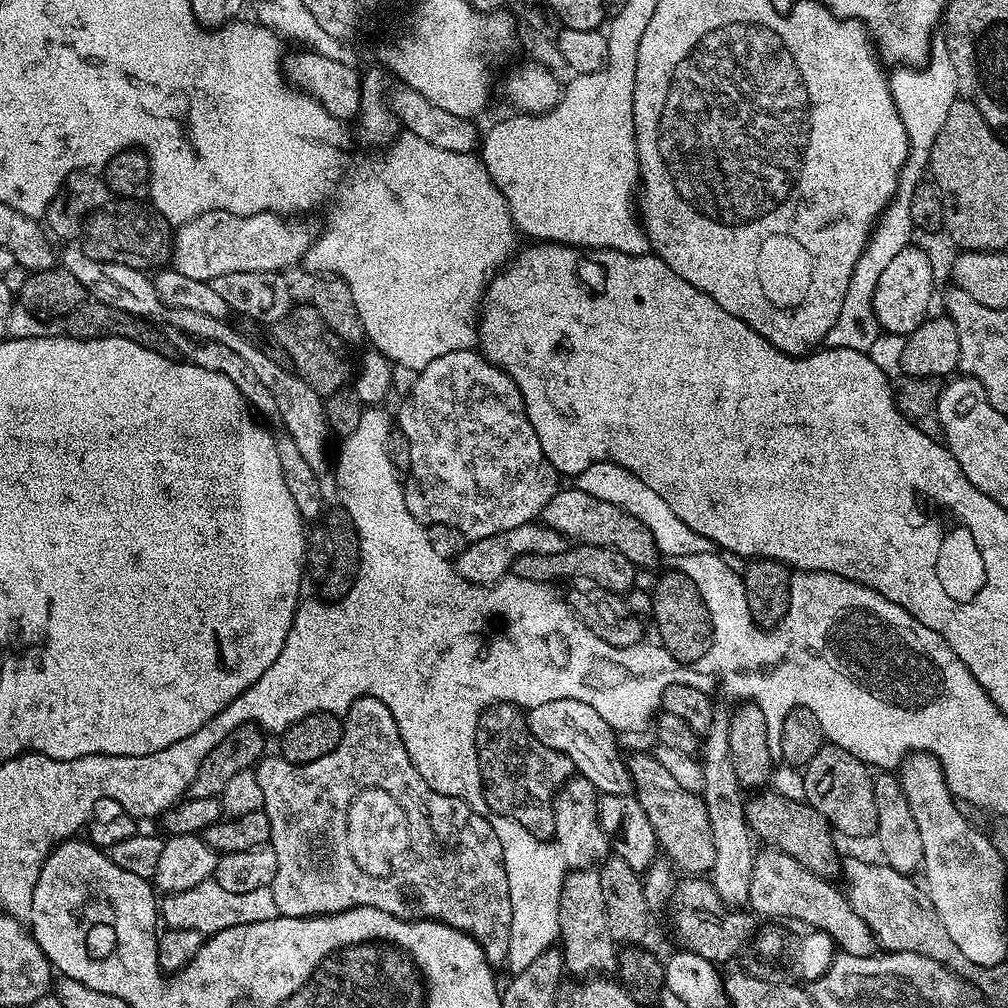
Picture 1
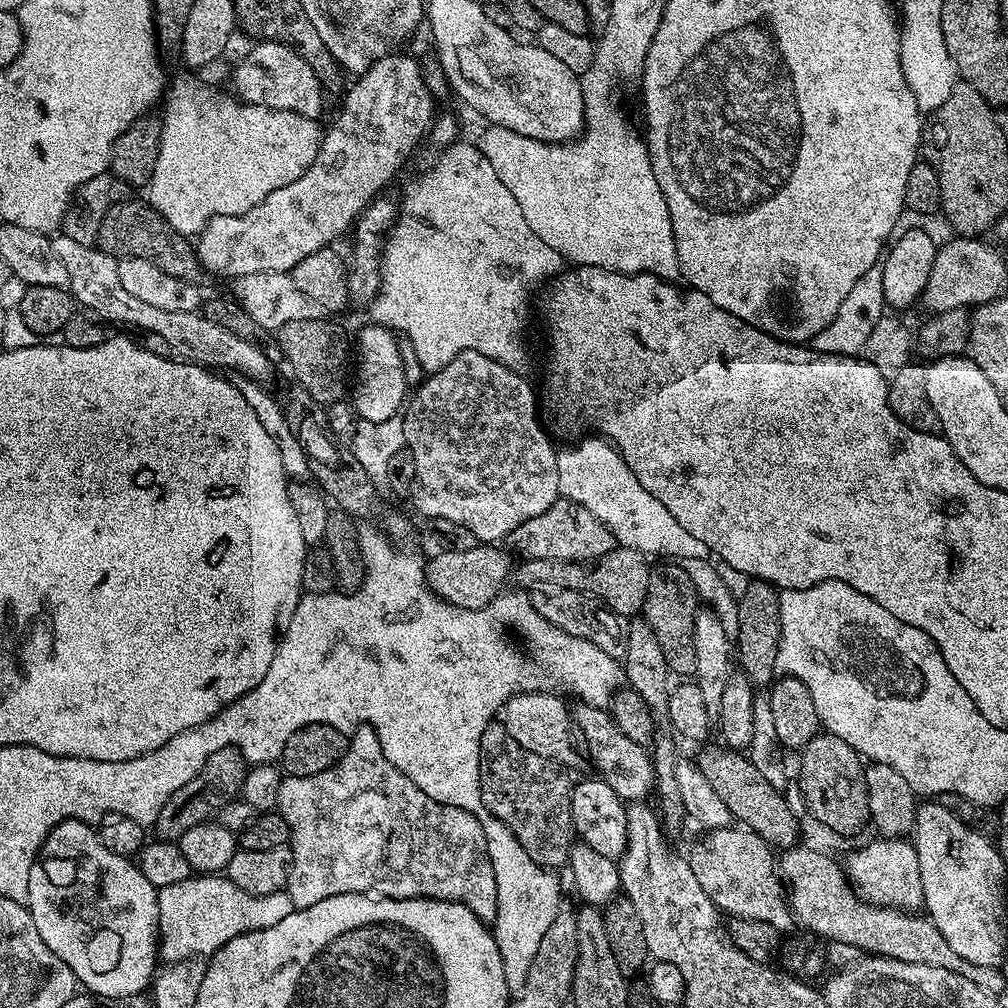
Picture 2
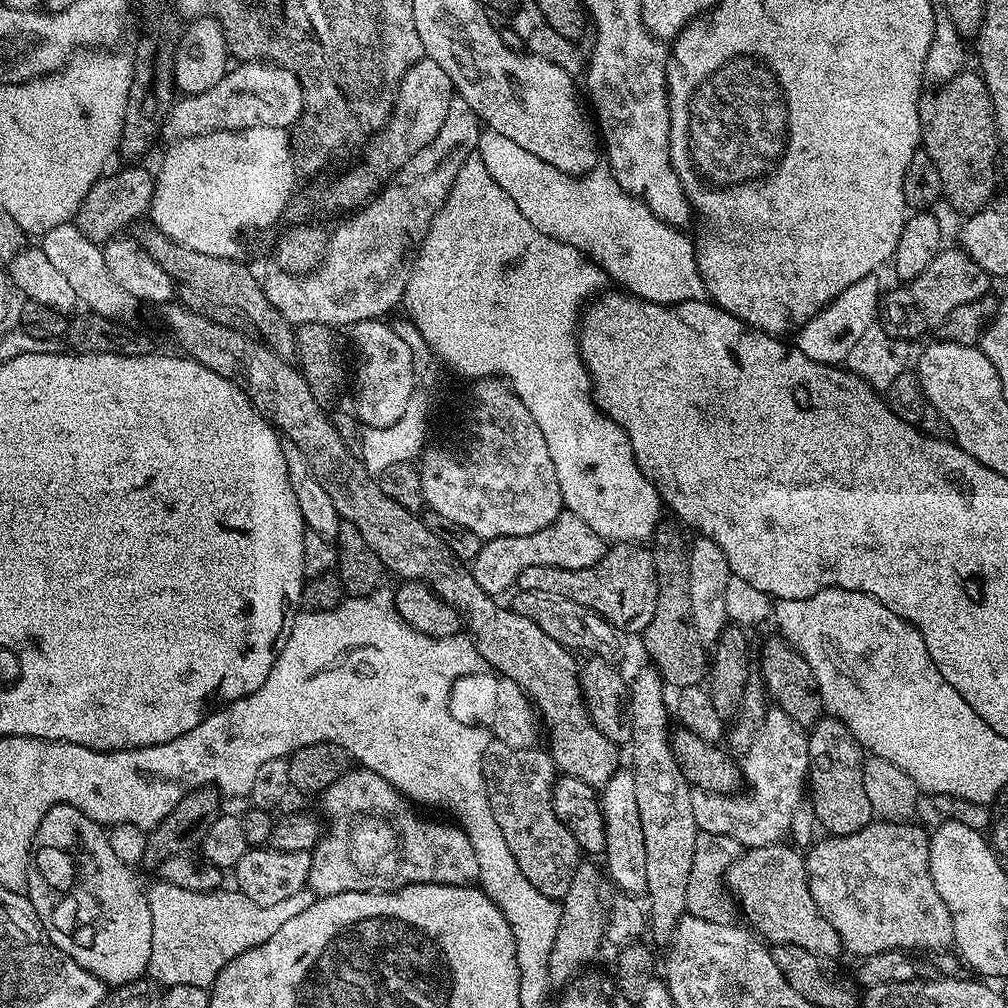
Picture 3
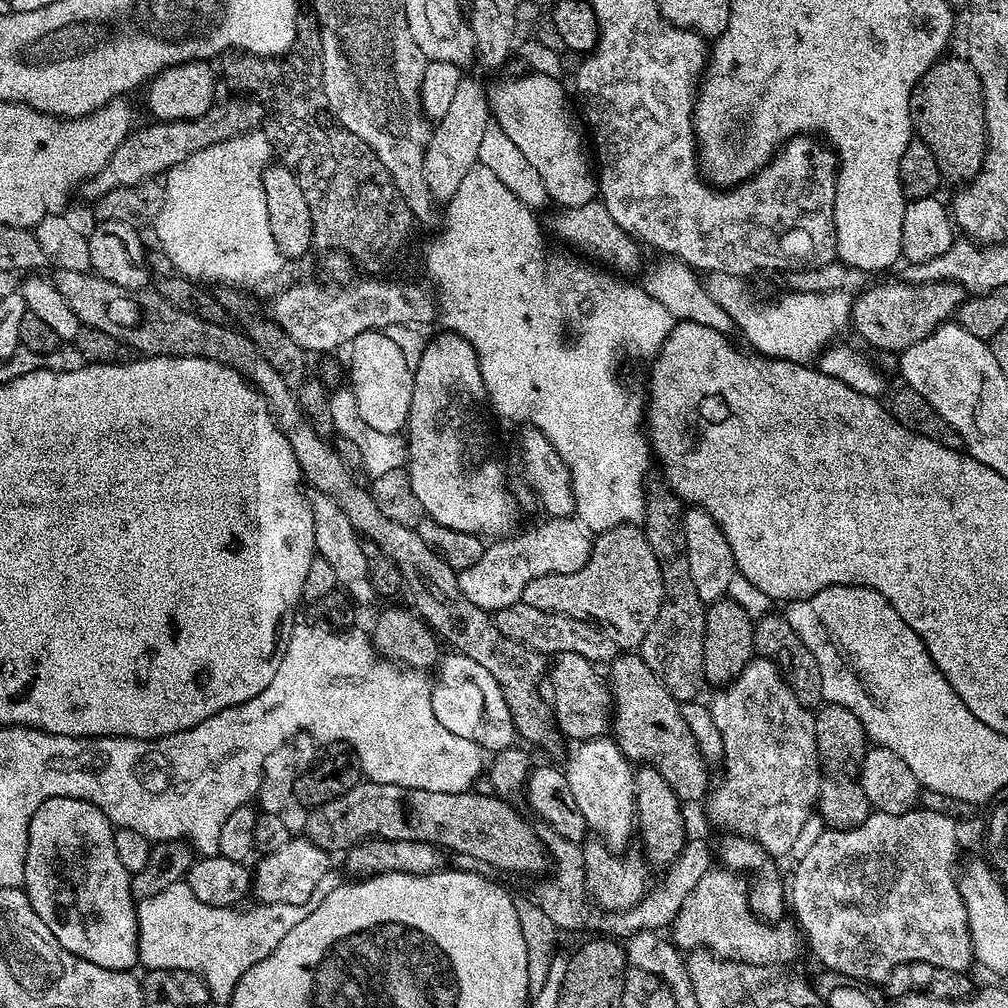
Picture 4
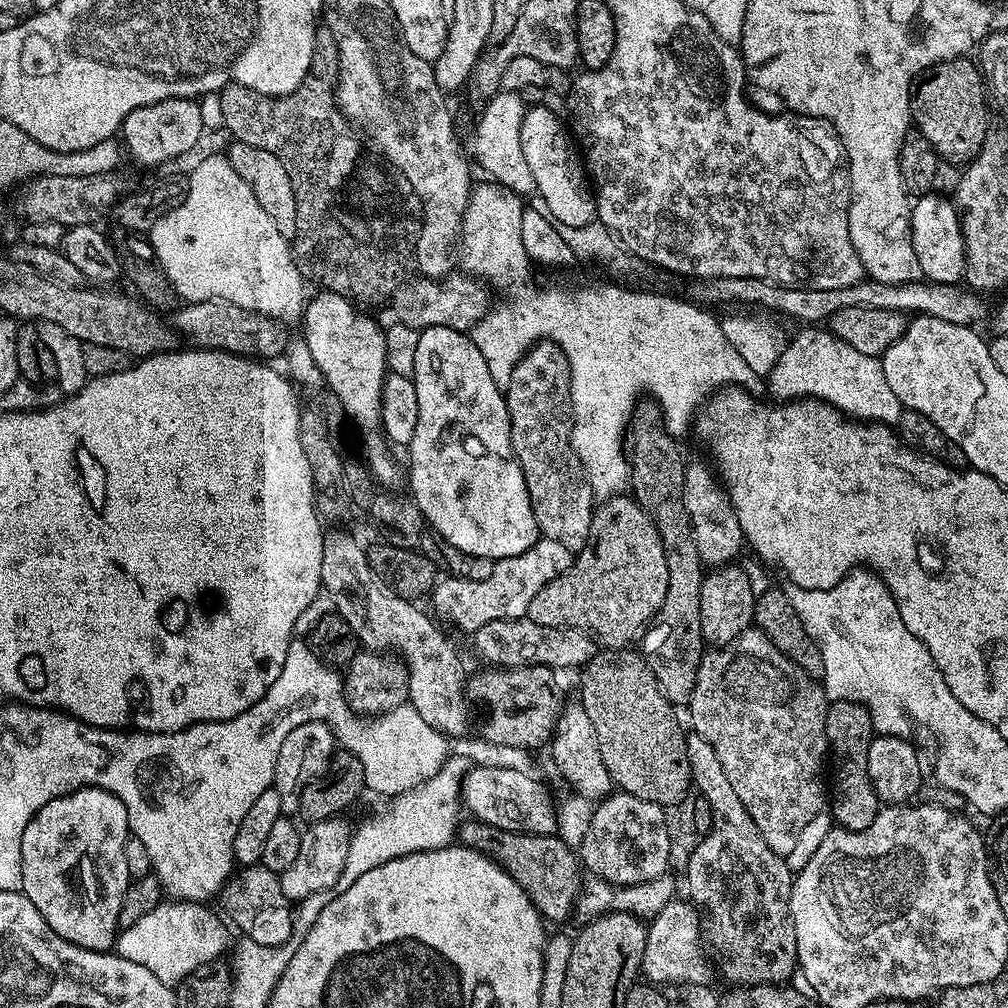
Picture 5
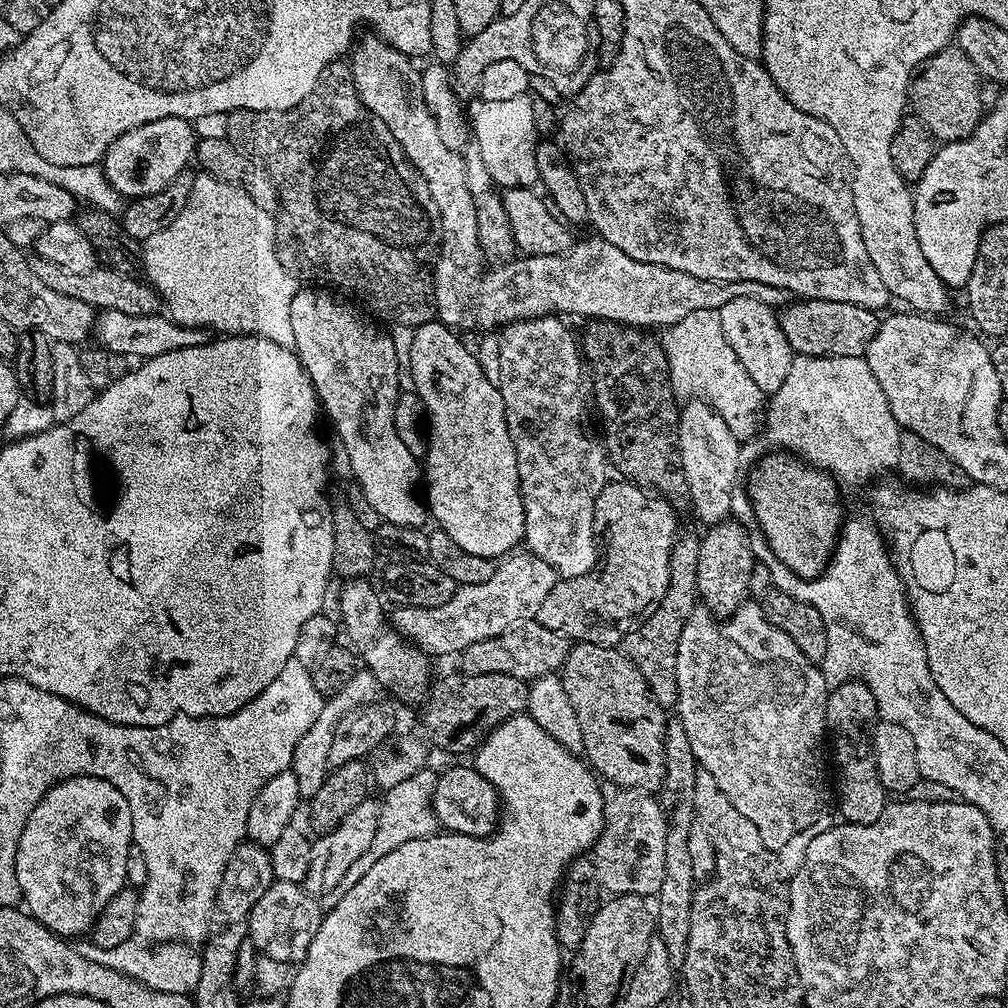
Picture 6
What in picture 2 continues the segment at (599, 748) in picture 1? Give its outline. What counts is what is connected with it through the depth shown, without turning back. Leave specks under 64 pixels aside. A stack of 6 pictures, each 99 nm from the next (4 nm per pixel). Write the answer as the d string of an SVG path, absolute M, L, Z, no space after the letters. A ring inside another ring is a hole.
M520 692L509 698L508 703L504 705L502 723L514 742L523 749L540 754L546 759L554 759L562 765L572 766L576 760L577 740L574 735L574 716L570 708L556 696L559 695L552 692Z

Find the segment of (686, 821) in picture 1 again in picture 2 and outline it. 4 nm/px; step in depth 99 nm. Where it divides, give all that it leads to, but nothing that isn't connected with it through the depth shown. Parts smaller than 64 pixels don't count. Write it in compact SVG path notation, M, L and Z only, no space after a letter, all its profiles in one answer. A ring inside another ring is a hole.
M583 702L577 703L575 706L577 708L574 708L574 724L575 727L578 729L579 735L582 737L582 740L583 740L582 735L584 735L584 740L586 743L588 743L588 752L590 755L592 755L592 760L594 763L596 763L597 770L600 771L597 772L599 779L606 781L606 783L608 783L608 785L610 786L610 790L614 790L614 794L618 794L620 796L621 801L624 802L647 801L649 799L647 796L650 795L651 797L656 787L655 766L652 764L652 756L650 755L649 749L647 747L640 745L638 742L634 742L633 739L628 738L626 734L623 733L622 730L619 729L618 725L613 720L611 711L602 708L595 708L594 706L590 706L589 704L585 704Z

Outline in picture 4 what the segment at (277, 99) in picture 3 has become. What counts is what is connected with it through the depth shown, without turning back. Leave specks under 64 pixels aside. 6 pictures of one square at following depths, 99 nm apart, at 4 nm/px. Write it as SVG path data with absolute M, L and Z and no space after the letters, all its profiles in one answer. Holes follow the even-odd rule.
M251 99L228 100L225 104L217 103L211 110L196 120L174 120L171 122L151 122L145 128L129 131L125 136L122 146L114 150L110 162L102 166L94 178L90 178L82 186L82 193L89 202L102 199L107 192L115 188L134 188L138 184L145 184L147 180L160 178L167 173L169 168L178 166L186 158L198 154L211 144L223 140L230 140L233 136L247 133L251 124L260 120L260 112L251 104Z

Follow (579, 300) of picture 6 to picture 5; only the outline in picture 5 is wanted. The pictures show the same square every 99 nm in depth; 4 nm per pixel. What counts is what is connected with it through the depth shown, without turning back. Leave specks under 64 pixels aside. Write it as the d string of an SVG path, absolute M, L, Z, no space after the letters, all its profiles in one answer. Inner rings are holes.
M453 274L442 280L413 279L394 297L395 319L399 323L408 324L419 330L430 326L450 326L459 332L471 333L490 310L490 303L488 304L489 285L483 279L473 278L468 274L460 275ZM718 276L704 278L692 288L690 293L693 301L704 306L713 306L722 301L742 300L752 304L762 304L774 308L786 316L794 316L808 326L816 326L827 321L838 310L847 308L886 308L905 314L927 314L949 320L955 324L975 325L975 320L984 316L983 295L972 290L956 291L951 284L933 282L913 282L910 284L887 284L871 278L865 278L860 283L842 290L814 290L813 288L798 288L777 284L771 280L755 280L754 278L738 278L737 276Z

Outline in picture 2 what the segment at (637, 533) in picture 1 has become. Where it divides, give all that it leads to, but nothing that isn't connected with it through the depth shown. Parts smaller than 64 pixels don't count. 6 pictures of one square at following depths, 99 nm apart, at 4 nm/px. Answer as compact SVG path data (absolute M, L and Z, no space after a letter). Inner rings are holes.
M563 498L556 500L554 506L550 506L550 510L538 514L538 518L530 518L530 522L522 522L518 530L514 530L506 537L506 544L520 558L529 560L550 558L581 562L596 560L599 556L605 556L610 550L618 547L612 531L602 522L598 522L598 518L594 518L594 514L586 510L586 506Z

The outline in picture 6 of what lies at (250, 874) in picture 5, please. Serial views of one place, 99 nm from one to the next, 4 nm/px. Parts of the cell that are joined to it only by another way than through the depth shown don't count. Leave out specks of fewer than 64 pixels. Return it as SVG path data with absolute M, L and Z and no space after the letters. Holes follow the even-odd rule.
M273 879L266 894L262 894L254 910L250 910L248 939L252 940L257 953L263 959L298 966L306 958L310 942L314 942L318 934L321 919L320 901L306 891L303 883L295 884Z

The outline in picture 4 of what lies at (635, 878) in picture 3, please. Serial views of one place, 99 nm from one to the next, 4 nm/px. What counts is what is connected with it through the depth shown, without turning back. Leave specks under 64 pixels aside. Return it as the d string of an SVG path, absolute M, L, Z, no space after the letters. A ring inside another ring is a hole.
M612 738L581 740L573 748L576 749L568 760L568 768L563 769L570 794L574 794L574 802L578 802L578 810L582 810L589 829L608 848L624 850L620 848L627 846L637 823L633 765L620 753L620 747Z

